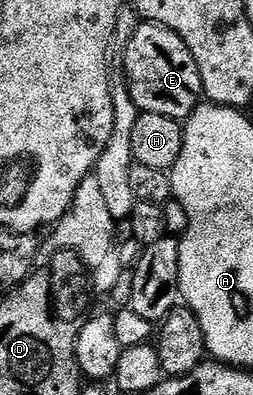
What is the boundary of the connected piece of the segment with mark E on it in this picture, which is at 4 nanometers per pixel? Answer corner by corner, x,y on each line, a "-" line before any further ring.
141,23
134,34
130,47
130,72
132,76
136,75
134,88
139,99
144,104
148,103
145,104
147,111
166,114
166,118
181,122
187,120
204,96
202,75
198,62
194,62
194,54
190,54
186,42
182,42
174,30
163,28
160,24

